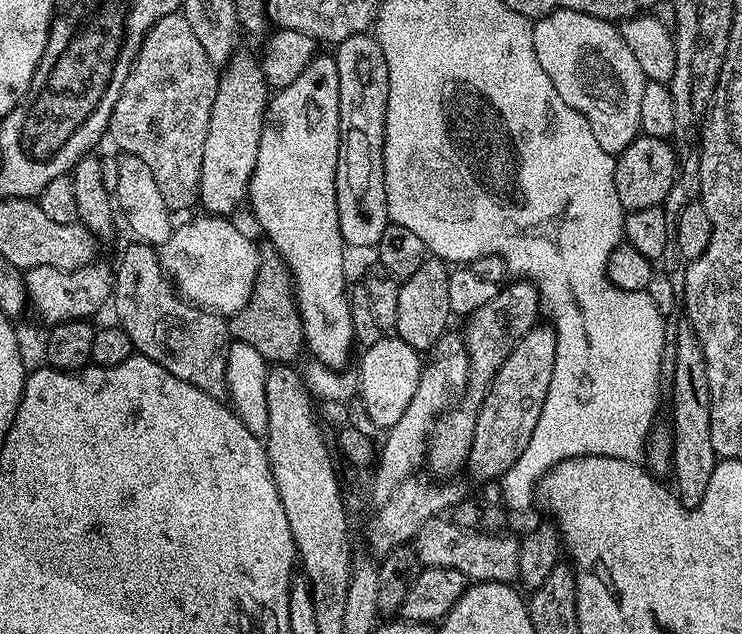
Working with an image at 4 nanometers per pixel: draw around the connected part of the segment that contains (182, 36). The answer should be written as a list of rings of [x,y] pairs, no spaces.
[[[172,12],[148,31],[140,52],[132,64],[126,82],[122,82],[122,94],[114,102],[107,139],[112,139],[125,153],[137,156],[150,166],[154,182],[162,194],[162,202],[173,212],[180,212],[197,203],[202,178],[202,150],[206,150],[206,134],[210,130],[210,110],[214,106],[218,68],[212,65],[209,49],[198,40],[187,18],[180,12]]]

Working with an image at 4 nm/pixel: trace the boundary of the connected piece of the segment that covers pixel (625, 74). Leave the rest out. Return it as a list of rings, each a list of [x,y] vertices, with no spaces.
[[[557,8],[555,12],[539,17],[532,24],[532,37],[538,62],[542,70],[550,74],[550,82],[554,82],[554,90],[558,90],[562,102],[578,110],[578,114],[590,122],[590,130],[594,130],[594,138],[598,138],[598,146],[602,146],[602,150],[606,150],[613,158],[625,152],[641,135],[642,90],[646,77],[642,66],[638,66],[638,58],[630,54],[630,46],[626,46],[619,27],[585,12]]]

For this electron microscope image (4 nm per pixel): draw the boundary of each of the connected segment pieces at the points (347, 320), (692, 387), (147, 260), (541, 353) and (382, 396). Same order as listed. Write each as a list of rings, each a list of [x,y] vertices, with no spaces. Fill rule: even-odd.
[[[317,54],[312,61],[290,82],[290,86],[279,89],[269,99],[267,109],[264,113],[264,128],[260,131],[260,145],[258,146],[258,158],[252,171],[252,181],[248,184],[247,199],[252,200],[252,212],[256,215],[256,220],[260,223],[262,231],[268,235],[270,243],[276,247],[278,255],[284,259],[284,264],[288,267],[287,275],[294,285],[294,305],[295,311],[299,313],[301,328],[304,331],[304,345],[306,352],[312,355],[311,359],[317,364],[324,364],[327,368],[344,370],[349,367],[348,359],[352,356],[354,349],[354,337],[352,335],[352,305],[350,303],[350,292],[344,288],[344,248],[346,242],[340,233],[340,201],[338,199],[338,169],[340,166],[340,91],[338,90],[338,66],[336,65],[335,55]]]
[[[682,322],[676,328],[676,341],[670,344],[670,360],[676,365],[672,368],[672,472],[676,476],[675,495],[685,508],[697,508],[702,502],[702,498],[708,495],[708,487],[712,481],[711,475],[714,473],[718,461],[714,446],[710,442],[710,386],[708,385],[708,367],[704,361],[700,339],[692,325]]]
[[[143,242],[135,243],[125,250],[122,262],[114,270],[112,306],[116,308],[119,327],[124,329],[139,355],[157,362],[176,378],[188,381],[210,396],[220,392],[220,388],[226,388],[220,384],[220,372],[225,372],[225,368],[220,368],[220,360],[226,360],[226,356],[220,356],[220,348],[228,348],[232,343],[227,321],[219,313],[198,308],[178,295],[172,282],[166,279],[157,253]]]
[[[537,323],[523,333],[524,336],[513,343],[509,356],[503,362],[492,384],[481,402],[477,414],[477,425],[474,426],[472,445],[466,461],[466,471],[476,480],[499,481],[512,463],[520,456],[520,450],[526,443],[526,433],[534,430],[546,402],[546,390],[550,390],[550,374],[554,374],[554,354],[556,353],[556,333],[547,323]]]
[[[395,334],[381,335],[374,346],[363,349],[359,353],[360,370],[358,369],[358,399],[364,413],[368,416],[369,425],[374,429],[387,430],[406,414],[406,406],[418,390],[420,370],[422,367],[421,353],[411,348],[405,340]]]

